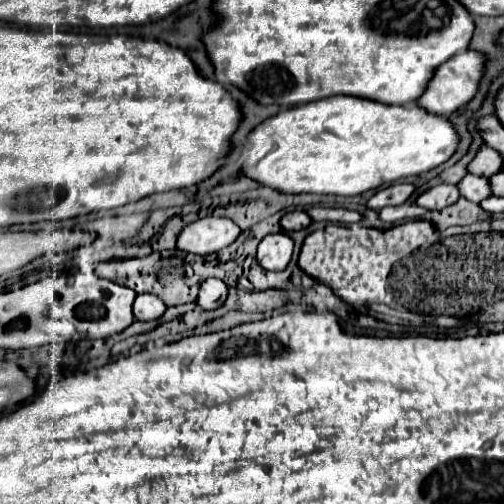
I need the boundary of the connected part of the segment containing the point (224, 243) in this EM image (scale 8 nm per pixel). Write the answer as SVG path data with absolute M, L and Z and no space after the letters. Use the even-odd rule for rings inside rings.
M203 217L199 221L189 223L177 237L177 249L195 253L195 255L211 255L225 247L229 247L241 229L237 223L225 217Z

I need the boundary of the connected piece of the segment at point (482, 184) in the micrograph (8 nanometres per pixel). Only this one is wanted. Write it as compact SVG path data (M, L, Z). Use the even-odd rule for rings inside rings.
M467 175L461 183L459 183L459 191L465 199L473 201L473 203L481 203L483 199L491 197L491 183L487 177L477 177L477 175Z

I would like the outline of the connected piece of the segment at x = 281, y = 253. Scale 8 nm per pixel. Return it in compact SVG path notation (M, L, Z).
M275 233L267 235L259 243L257 261L267 271L283 271L289 265L291 255L293 255L293 239L287 237L285 233Z

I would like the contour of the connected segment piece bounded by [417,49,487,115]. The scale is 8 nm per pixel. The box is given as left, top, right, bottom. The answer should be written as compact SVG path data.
M467 49L467 51L461 51L459 55L453 55L447 63L443 63L443 67L439 67L439 75L435 75L431 87L427 87L427 91L417 101L417 105L427 107L427 111L437 115L451 115L453 111L467 105L477 95L479 83L485 73L485 63L487 63L485 53L475 49Z

